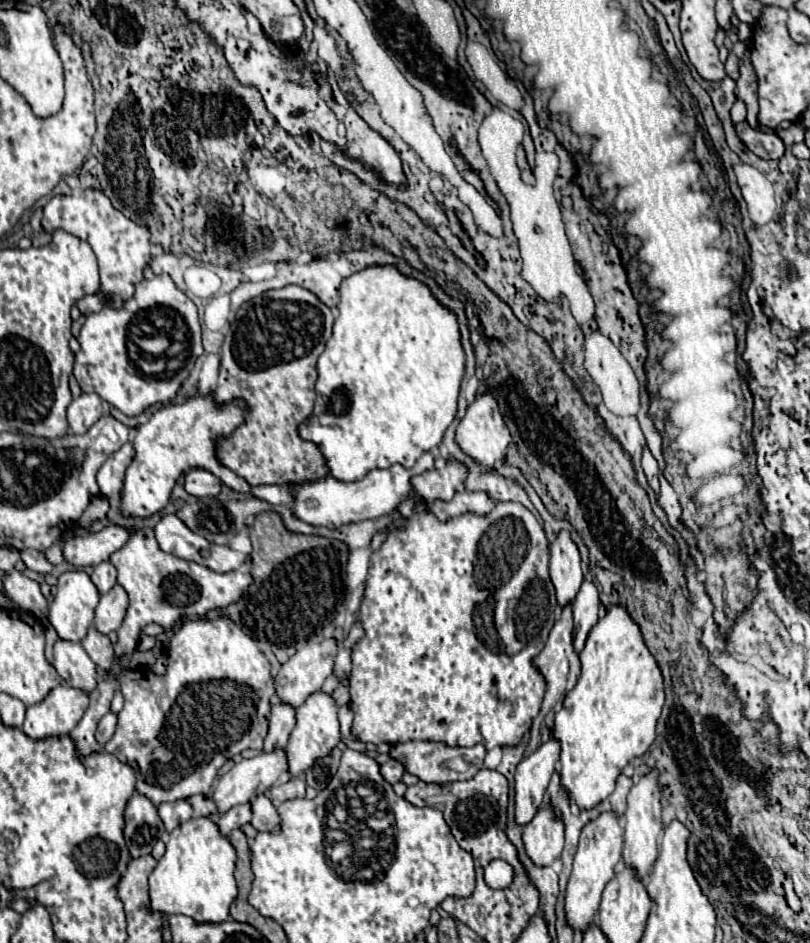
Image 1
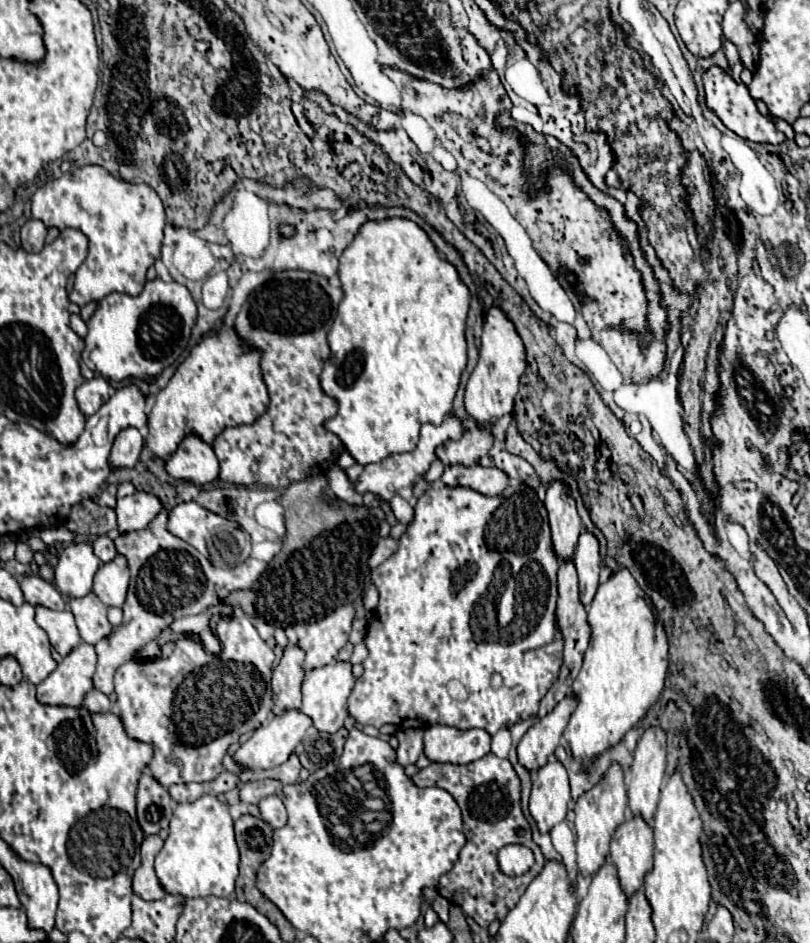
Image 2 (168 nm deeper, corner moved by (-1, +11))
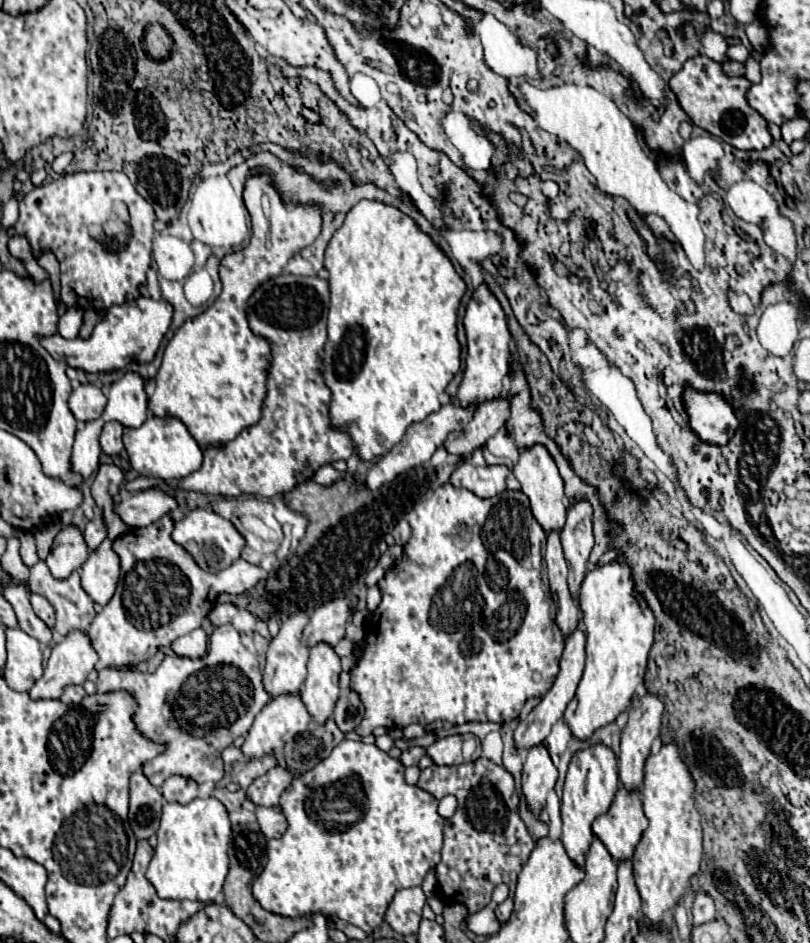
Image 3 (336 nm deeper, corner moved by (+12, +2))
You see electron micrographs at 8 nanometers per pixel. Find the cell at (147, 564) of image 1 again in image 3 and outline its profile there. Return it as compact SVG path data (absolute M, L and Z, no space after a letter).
M162 516L158 522L146 528L128 530L122 534L122 538L112 542L112 550L118 554L122 566L120 582L116 594L102 608L102 612L96 614L88 630L90 642L100 656L95 665L97 671L121 666L132 670L138 662L154 656L158 646L168 646L178 636L200 628L220 592L244 594L246 590L254 588L258 580L268 576L268 572L264 572L260 566L242 558L218 574L206 574L202 568L198 568L192 556L188 556L186 550L170 538L170 532L172 520Z

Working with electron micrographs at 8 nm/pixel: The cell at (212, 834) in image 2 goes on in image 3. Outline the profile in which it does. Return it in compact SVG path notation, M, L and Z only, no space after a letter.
M216 798L192 800L190 804L166 804L158 830L158 846L150 860L146 878L166 900L198 900L212 904L222 892L228 874L230 820Z

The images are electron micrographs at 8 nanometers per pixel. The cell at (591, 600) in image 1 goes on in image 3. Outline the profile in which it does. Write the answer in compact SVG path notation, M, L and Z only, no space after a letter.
M574 502L568 508L566 526L560 534L564 556L568 562L568 586L570 594L576 600L580 584L588 570L588 556L594 546L592 536L592 506L588 502Z

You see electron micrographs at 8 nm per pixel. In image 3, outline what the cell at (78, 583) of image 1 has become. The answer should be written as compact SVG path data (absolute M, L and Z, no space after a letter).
M70 526L58 532L58 536L54 538L46 564L54 574L54 578L62 580L62 578L68 578L74 570L80 570L88 556L90 556L90 550L84 542L84 536L74 526Z

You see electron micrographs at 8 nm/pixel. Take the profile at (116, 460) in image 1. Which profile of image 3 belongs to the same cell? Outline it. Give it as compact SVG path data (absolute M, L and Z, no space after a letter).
M108 422L100 434L100 446L102 446L102 452L108 454L108 456L118 456L122 450L124 450L124 444L122 444L122 424L118 422Z

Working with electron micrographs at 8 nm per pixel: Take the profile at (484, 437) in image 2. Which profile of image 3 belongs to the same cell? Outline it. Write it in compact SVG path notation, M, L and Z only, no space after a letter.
M488 400L480 404L468 426L462 432L454 432L450 434L450 438L446 438L444 442L446 452L456 456L470 456L504 426L508 416L510 416L508 400Z

